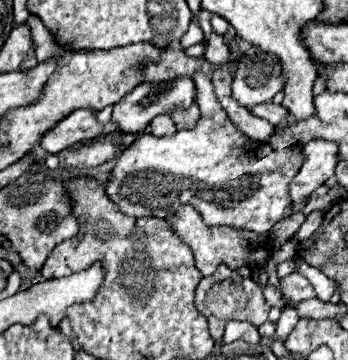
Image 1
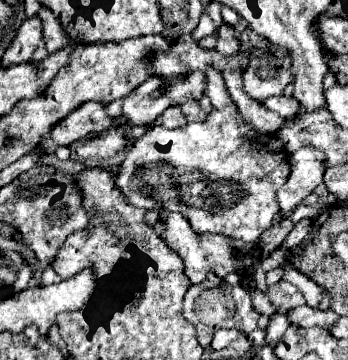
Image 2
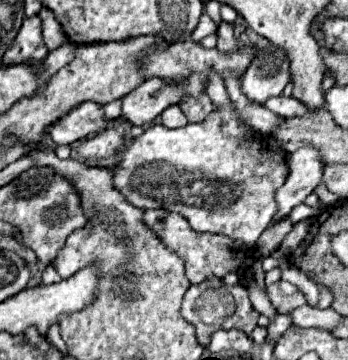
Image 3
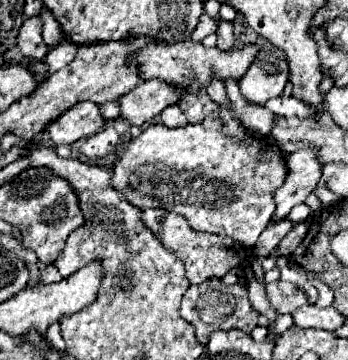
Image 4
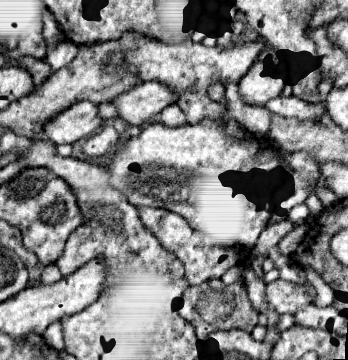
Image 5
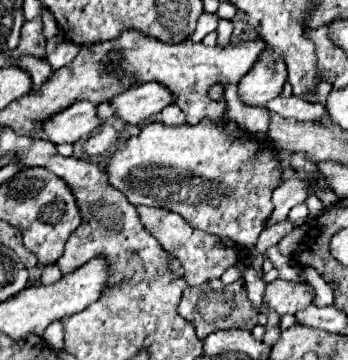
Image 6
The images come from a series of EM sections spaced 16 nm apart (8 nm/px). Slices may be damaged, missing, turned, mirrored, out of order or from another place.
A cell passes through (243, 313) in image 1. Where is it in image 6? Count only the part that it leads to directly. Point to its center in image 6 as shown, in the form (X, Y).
(229, 308)

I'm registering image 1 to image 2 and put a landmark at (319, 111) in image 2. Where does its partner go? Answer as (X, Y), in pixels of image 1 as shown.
(308, 119)

